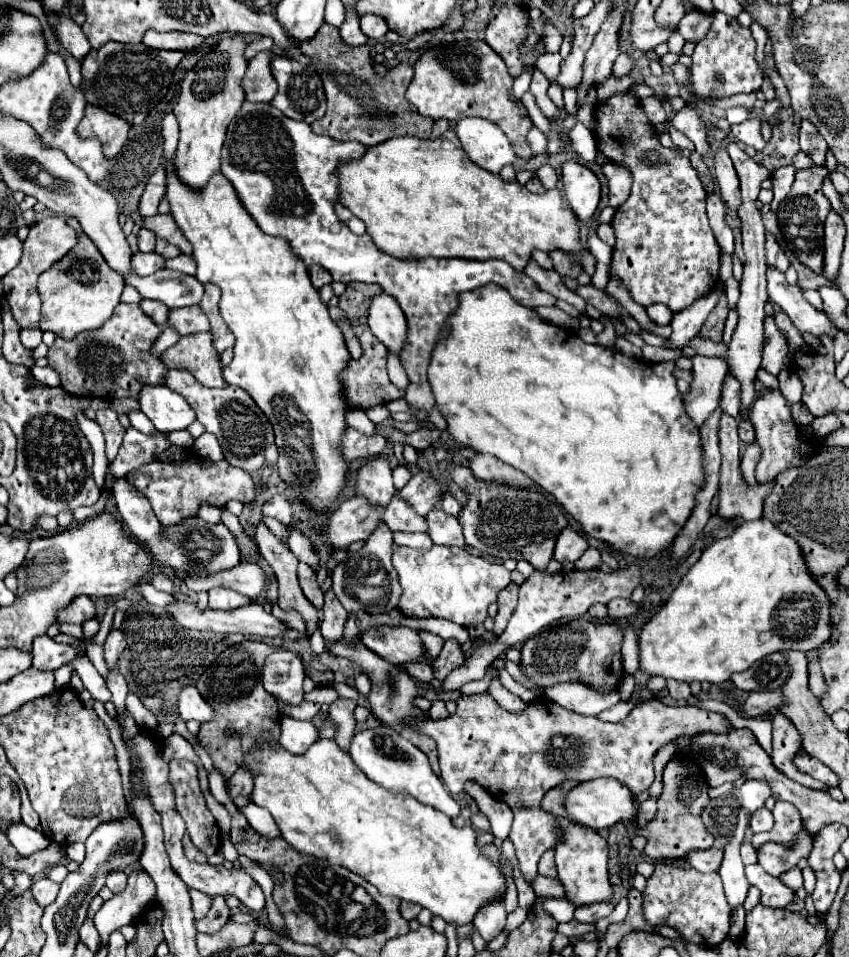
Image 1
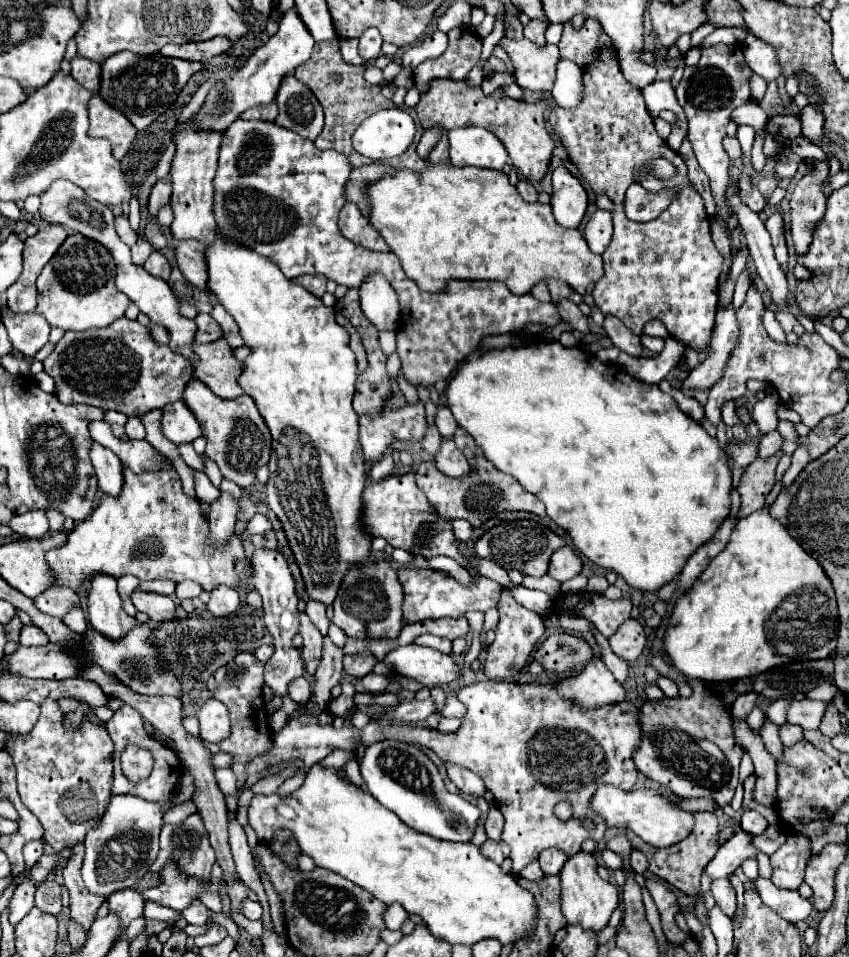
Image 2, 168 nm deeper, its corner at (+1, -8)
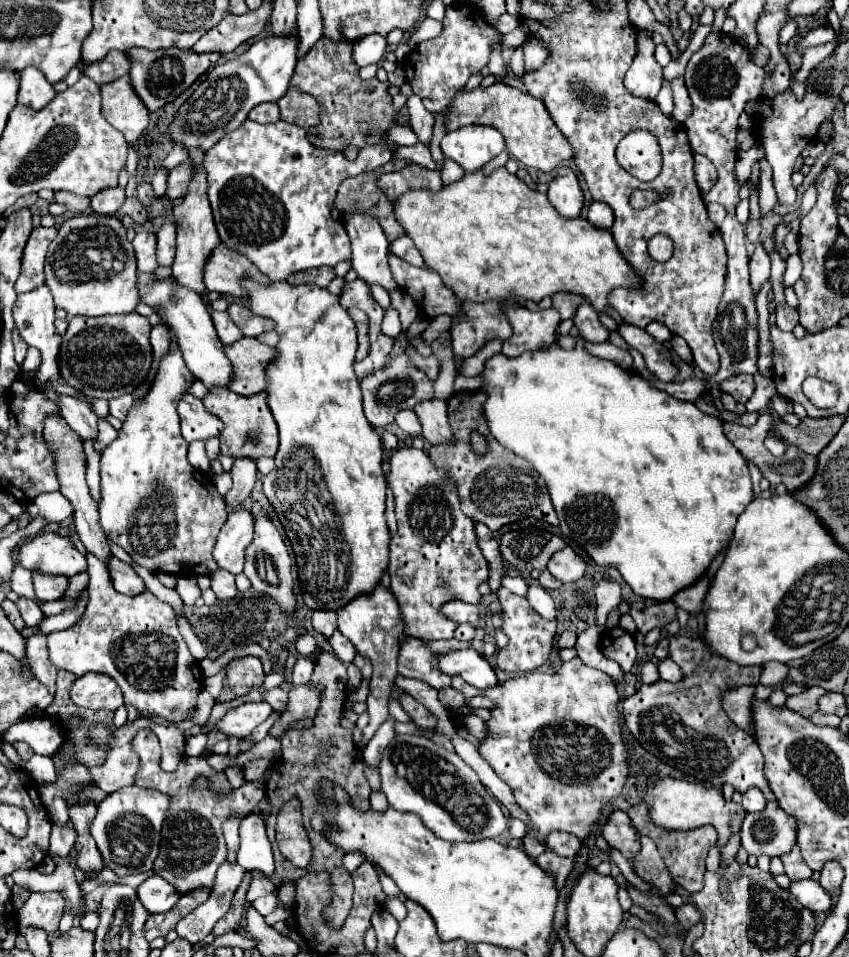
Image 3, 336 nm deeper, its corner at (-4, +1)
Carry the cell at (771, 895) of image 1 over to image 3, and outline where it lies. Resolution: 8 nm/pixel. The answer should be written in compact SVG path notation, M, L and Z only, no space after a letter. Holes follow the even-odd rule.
M801 880L801 882L793 882L789 892L809 910L813 912L829 912L831 910L831 894L821 888L819 882L815 880Z

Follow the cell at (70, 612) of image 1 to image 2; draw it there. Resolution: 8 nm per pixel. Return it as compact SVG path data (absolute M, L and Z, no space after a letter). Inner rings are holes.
M50 587L34 599L34 605L46 615L62 619L74 607L80 607L80 597L74 591L68 591L66 587Z

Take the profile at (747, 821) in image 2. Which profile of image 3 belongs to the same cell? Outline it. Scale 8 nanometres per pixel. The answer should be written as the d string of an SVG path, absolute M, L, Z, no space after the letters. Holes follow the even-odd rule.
M749 788L745 794L743 794L743 800L741 804L745 806L747 812L761 812L765 808L765 796L759 788Z

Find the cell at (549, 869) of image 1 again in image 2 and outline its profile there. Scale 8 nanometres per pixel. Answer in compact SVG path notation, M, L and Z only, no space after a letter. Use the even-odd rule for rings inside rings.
M546 849L546 851L542 851L540 857L538 857L544 875L558 875L566 859L568 859L568 857L566 857L562 851L556 851L556 849Z

